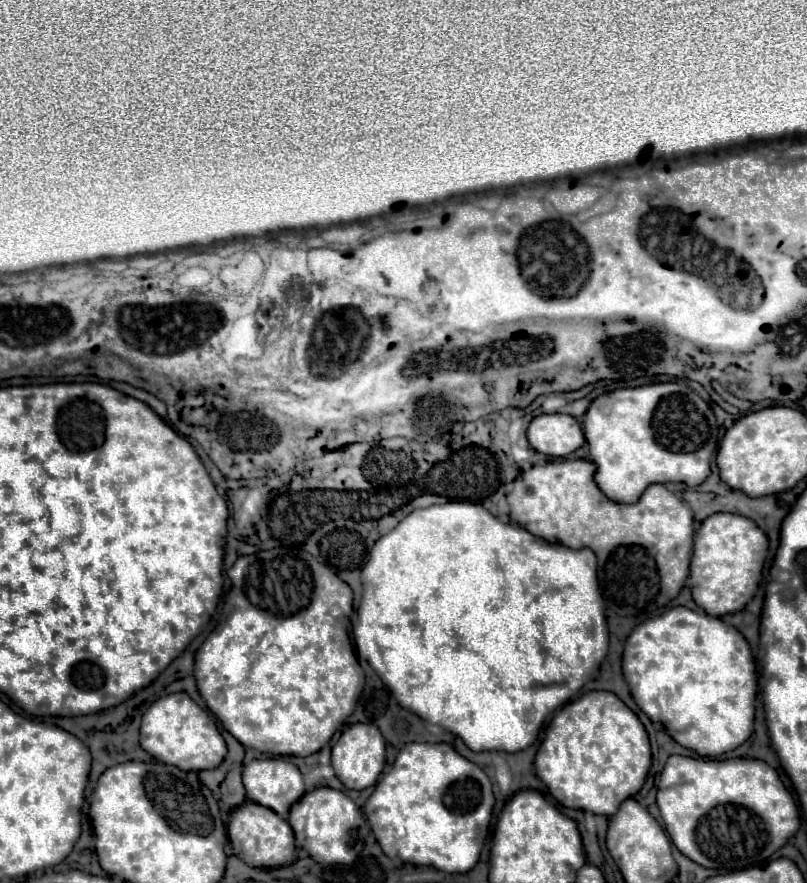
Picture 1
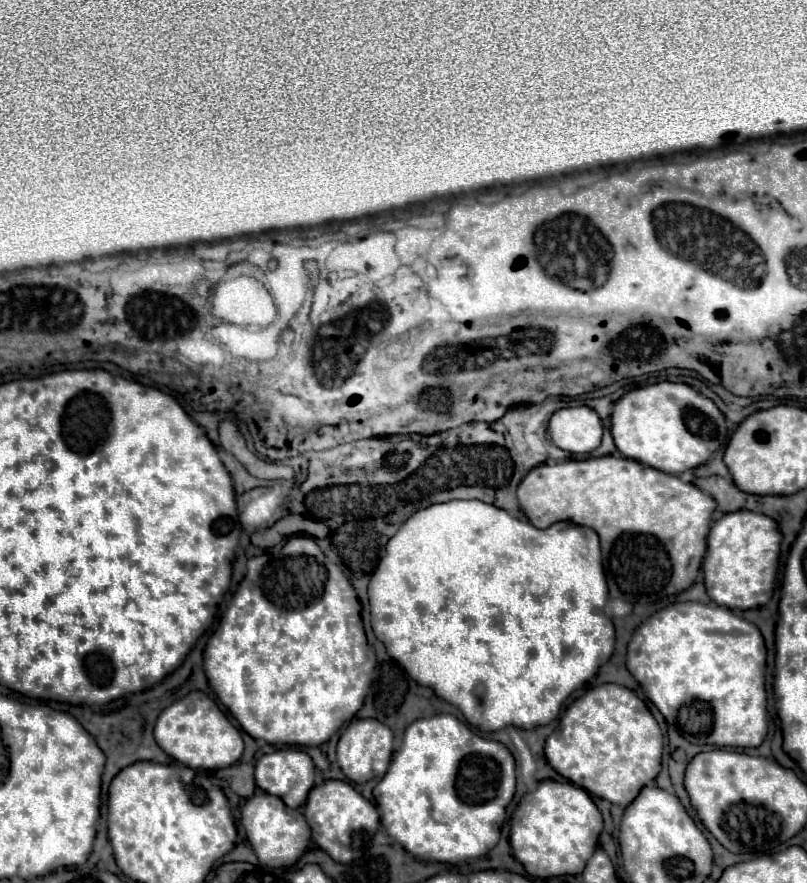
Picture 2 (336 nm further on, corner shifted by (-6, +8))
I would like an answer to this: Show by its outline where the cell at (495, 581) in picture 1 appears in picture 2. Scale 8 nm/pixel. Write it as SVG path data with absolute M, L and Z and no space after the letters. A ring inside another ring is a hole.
M448 501L442 505L430 505L420 509L398 529L398 533L388 541L386 555L380 559L374 575L370 575L368 585L370 595L370 611L372 611L372 629L376 637L386 645L386 651L392 659L396 659L408 675L424 687L434 689L434 693L448 703L456 705L464 717L480 727L482 731L498 731L506 725L516 725L522 729L532 729L536 725L546 725L554 717L558 717L562 701L590 681L602 663L606 663L614 651L614 625L610 617L606 617L604 607L608 601L606 576L602 571L600 559L600 541L596 531L590 527L580 527L570 521L554 523L548 529L536 529L528 521L520 521L484 501Z

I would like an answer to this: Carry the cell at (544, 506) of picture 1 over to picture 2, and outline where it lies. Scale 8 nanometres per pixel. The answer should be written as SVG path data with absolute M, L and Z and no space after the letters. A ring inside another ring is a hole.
M619 452L586 461L538 465L522 479L518 501L538 529L558 521L592 527L600 537L610 597L632 603L646 617L674 603L674 597L694 583L716 509L714 499L696 485L626 459Z

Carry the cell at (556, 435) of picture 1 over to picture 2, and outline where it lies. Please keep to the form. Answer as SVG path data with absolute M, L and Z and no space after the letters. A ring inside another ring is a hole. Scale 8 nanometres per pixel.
M590 407L560 409L550 419L550 439L568 453L590 453L602 441L602 421Z

